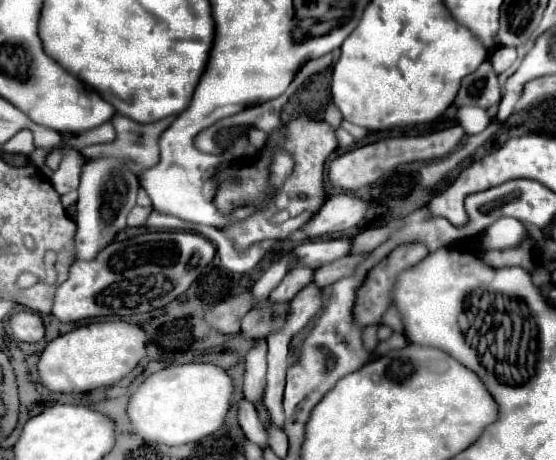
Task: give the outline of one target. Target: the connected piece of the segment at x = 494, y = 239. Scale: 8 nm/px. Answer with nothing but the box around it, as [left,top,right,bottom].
[478,216,528,250]

